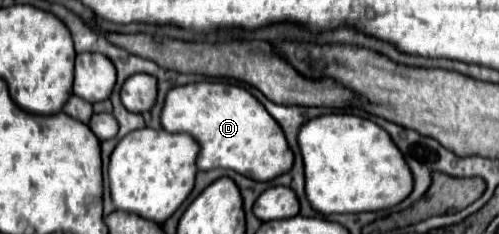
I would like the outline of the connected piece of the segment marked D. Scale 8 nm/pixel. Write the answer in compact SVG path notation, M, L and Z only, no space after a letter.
M195 82L195 84L175 86L169 90L165 98L161 124L167 132L187 132L199 140L201 144L201 152L197 158L199 170L231 168L253 180L267 182L267 180L273 180L275 176L289 172L293 166L293 152L287 146L281 126L269 116L269 112L265 112L265 106L241 86L233 86L225 82Z

